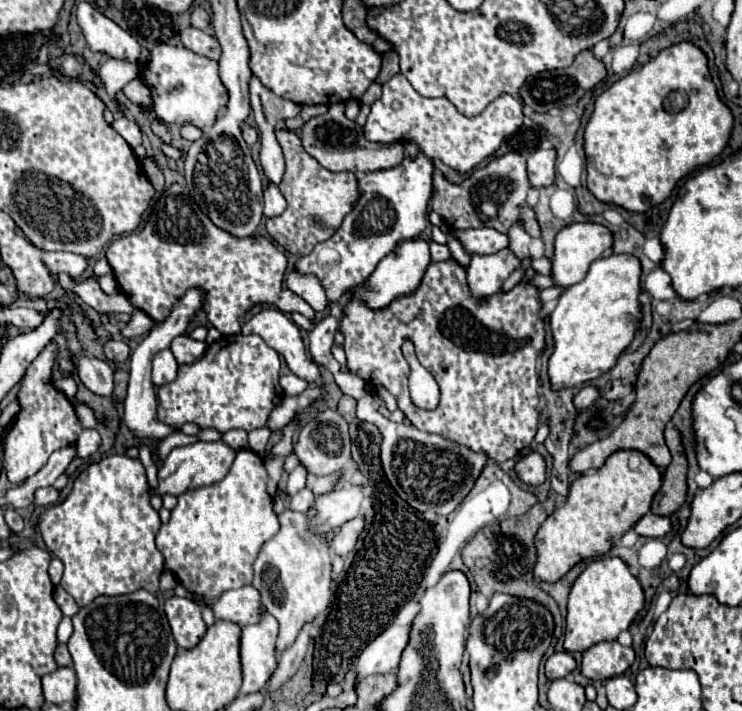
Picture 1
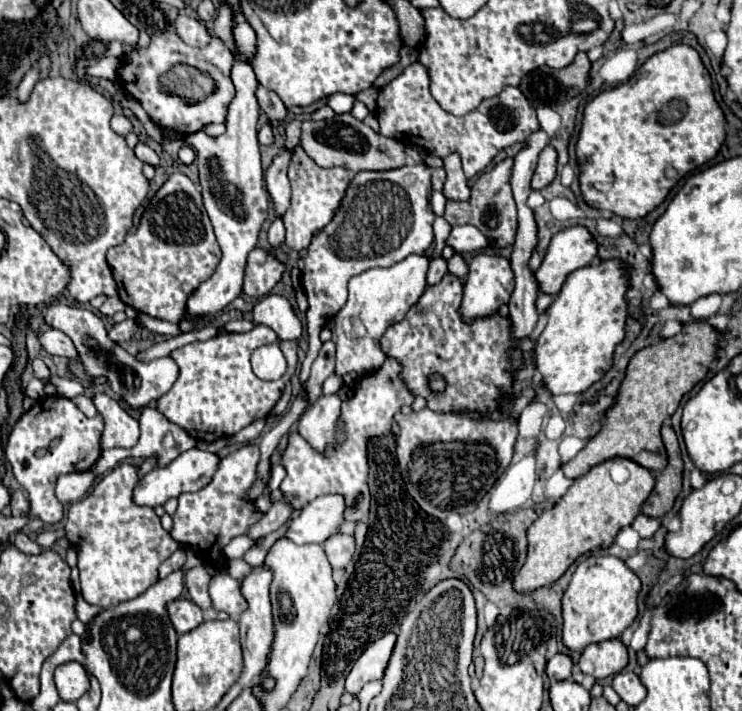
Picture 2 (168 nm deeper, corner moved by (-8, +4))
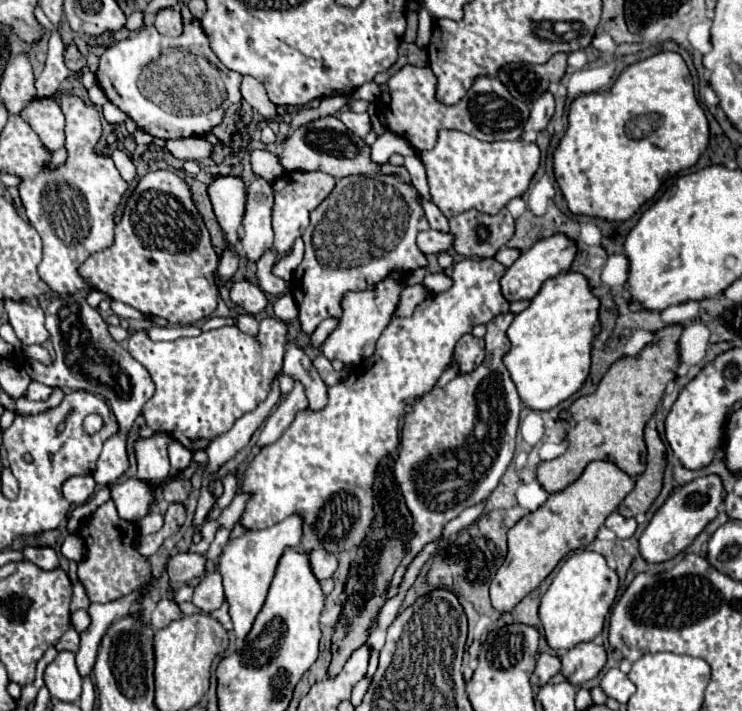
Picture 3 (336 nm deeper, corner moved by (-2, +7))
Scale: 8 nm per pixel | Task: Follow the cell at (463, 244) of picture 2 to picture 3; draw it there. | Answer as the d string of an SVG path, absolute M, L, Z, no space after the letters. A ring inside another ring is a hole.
M426 230L426 232L420 232L420 236L418 236L418 248L424 254L440 254L440 252L446 252L448 248L452 248L454 238L456 236L452 232Z

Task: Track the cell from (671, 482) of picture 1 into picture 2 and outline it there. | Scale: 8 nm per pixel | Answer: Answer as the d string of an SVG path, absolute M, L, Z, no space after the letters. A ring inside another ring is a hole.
M670 423L662 425L662 441L668 453L668 465L664 471L656 475L656 485L650 493L650 497L642 505L642 513L654 519L660 519L664 513L668 513L682 491L682 457L680 457L680 445L676 439L676 433Z

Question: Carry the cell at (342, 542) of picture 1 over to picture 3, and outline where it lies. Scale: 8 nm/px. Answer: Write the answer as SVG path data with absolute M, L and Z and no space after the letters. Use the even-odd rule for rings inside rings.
M312 550L310 560L312 560L312 572L316 572L318 580L330 578L338 568L338 554L328 550Z

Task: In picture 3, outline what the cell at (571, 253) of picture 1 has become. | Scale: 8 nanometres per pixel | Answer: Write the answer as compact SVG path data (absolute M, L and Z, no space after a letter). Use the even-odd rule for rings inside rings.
M552 234L548 238L538 240L530 250L522 252L520 258L502 276L500 284L502 284L504 298L508 302L514 302L514 300L530 300L532 296L536 296L536 292L540 292L542 284L548 278L558 276L558 274L562 274L562 272L566 272L570 268L570 264L574 262L576 252L578 252L576 242L572 238L568 238L566 234Z

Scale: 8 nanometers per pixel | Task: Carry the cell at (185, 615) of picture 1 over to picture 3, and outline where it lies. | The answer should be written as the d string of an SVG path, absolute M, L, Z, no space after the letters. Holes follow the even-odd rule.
M162 598L158 604L156 604L156 610L152 612L152 626L156 630L160 628L166 628L172 620L178 620L182 618L182 612L178 608L178 604L174 600L168 600L168 598Z

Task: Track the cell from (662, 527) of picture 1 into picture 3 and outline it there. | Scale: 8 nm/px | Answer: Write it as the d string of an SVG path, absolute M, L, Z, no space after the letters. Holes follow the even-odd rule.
M614 512L614 514L610 514L606 518L606 526L610 530L614 530L618 538L632 538L634 532L636 532L636 528L638 528L638 524L636 524L634 518L626 518L626 516L618 514L618 512Z

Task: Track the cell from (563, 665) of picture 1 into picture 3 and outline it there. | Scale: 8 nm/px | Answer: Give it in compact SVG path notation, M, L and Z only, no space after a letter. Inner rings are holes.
M540 654L538 656L538 662L536 662L536 670L532 674L532 682L542 686L546 684L552 676L556 676L558 672L562 670L562 664L560 664L560 658L558 656L552 656L552 654Z

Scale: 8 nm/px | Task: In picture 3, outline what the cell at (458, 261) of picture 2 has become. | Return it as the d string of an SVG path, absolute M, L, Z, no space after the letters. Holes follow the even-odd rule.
M446 272L426 274L424 284L428 284L428 292L430 294L440 294L440 292L446 292L452 286L452 278Z

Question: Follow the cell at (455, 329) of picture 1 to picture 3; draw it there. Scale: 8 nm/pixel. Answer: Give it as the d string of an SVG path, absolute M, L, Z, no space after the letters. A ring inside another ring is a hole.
M464 334L454 348L450 366L458 366L458 374L470 374L484 362L484 358L486 358L484 338Z

